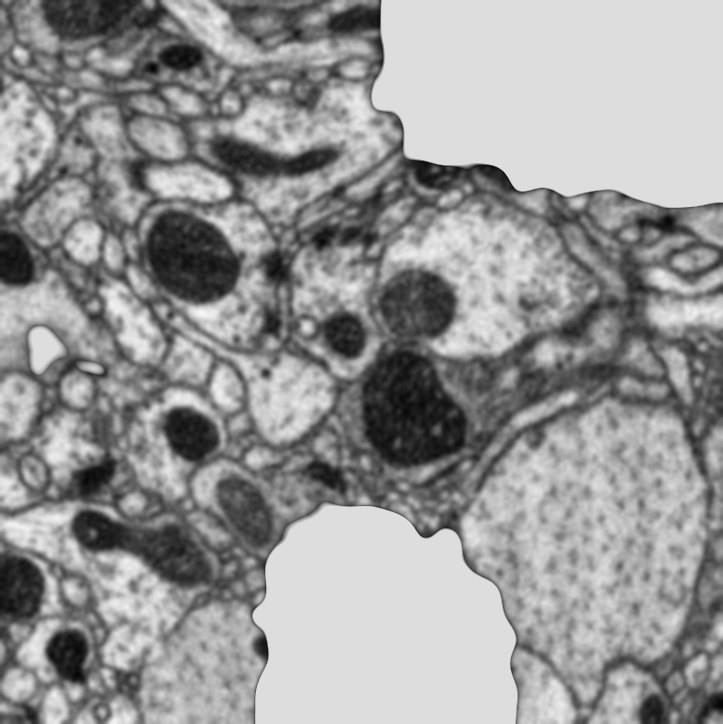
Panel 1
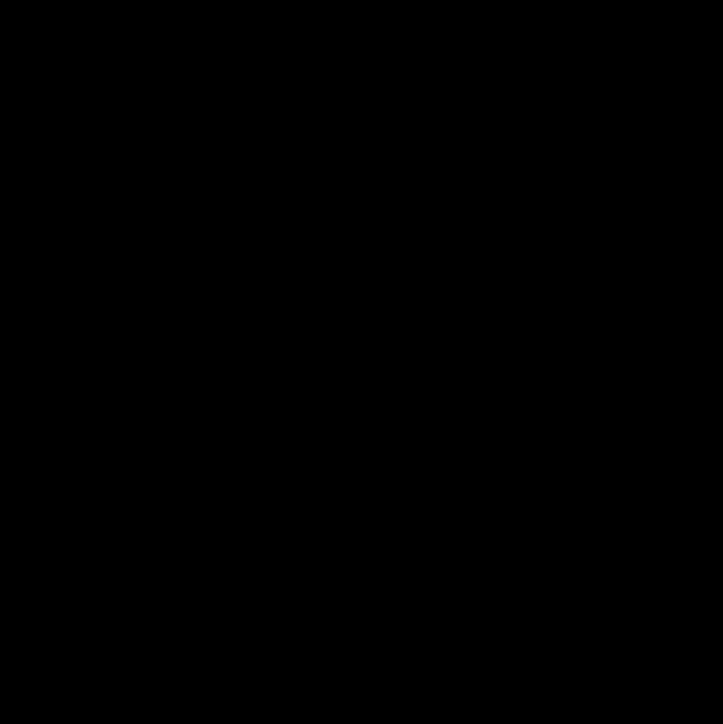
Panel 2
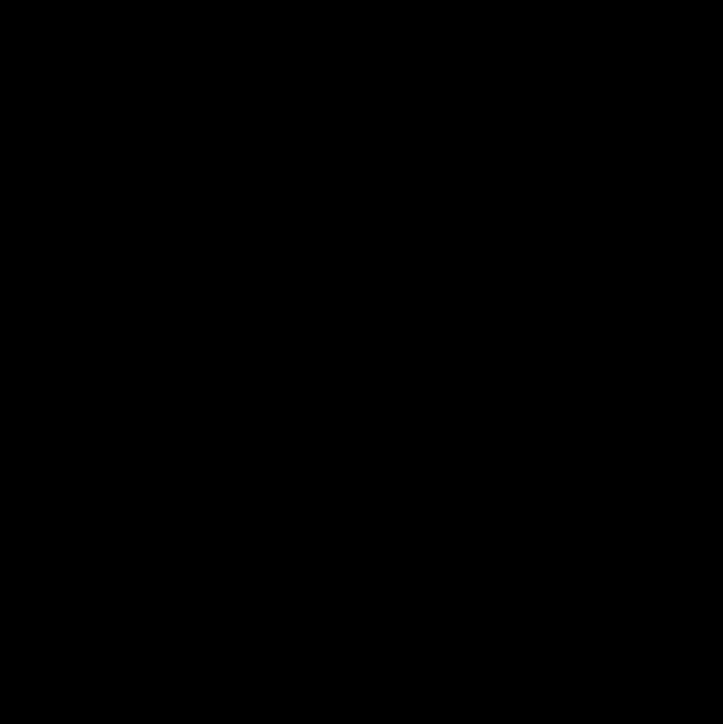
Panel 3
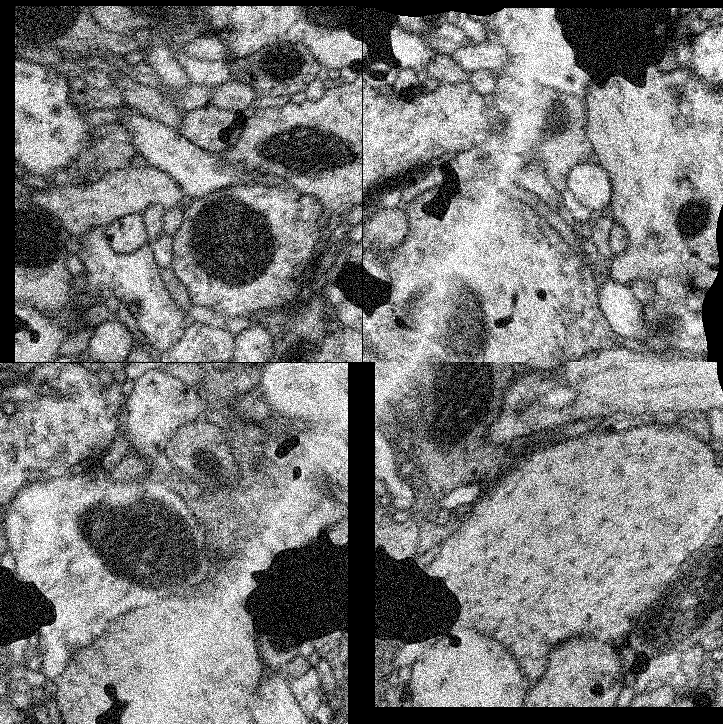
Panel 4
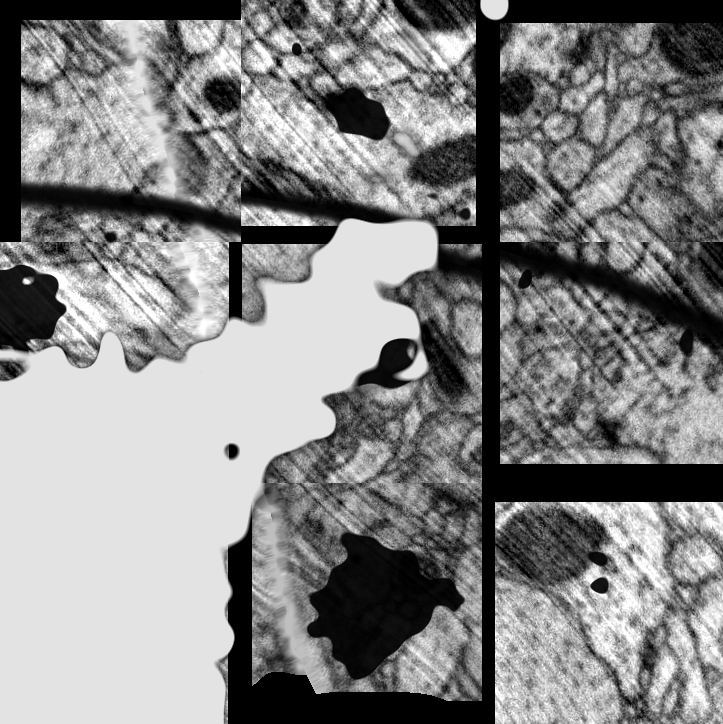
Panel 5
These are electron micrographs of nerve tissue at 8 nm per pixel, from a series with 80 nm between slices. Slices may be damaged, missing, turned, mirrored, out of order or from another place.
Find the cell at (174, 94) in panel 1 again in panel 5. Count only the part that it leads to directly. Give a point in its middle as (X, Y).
(558, 126)

